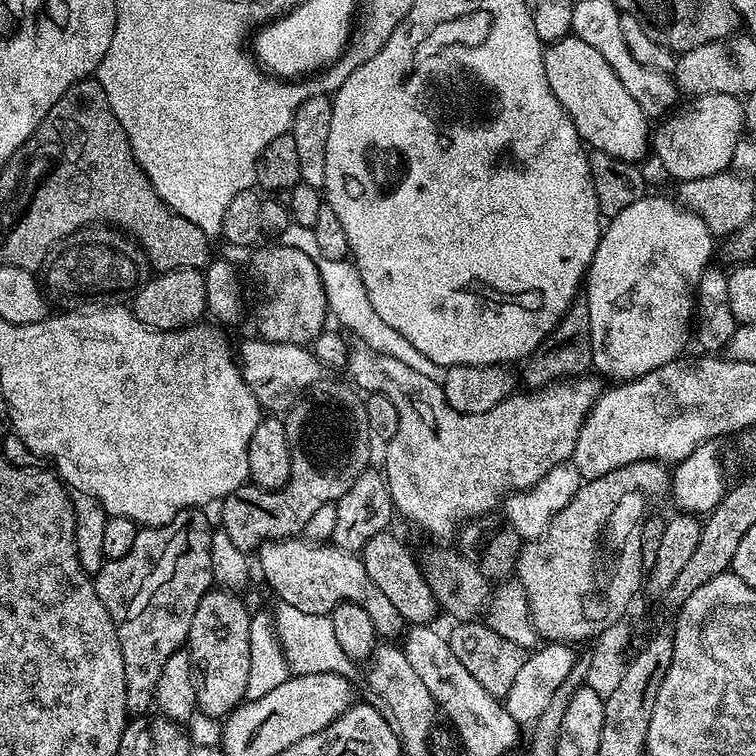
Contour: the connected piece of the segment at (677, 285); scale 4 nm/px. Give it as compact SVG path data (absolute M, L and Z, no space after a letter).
M646 194L638 202L626 206L622 214L611 217L600 233L598 250L588 267L586 299L590 310L592 368L600 371L601 377L609 376L612 382L637 380L639 376L658 370L658 366L679 360L688 340L690 344L696 287L705 268L709 267L714 237L698 214L672 200Z

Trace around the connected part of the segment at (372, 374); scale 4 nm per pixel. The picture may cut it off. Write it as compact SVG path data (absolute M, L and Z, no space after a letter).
M363 342L357 345L349 351L346 365L346 372L352 375L351 383L365 393L377 392L390 398L398 410L398 434L383 445L382 471L388 479L393 509L422 531L429 532L436 542L448 542L457 535L458 526L495 513L495 508L497 511L509 494L534 487L550 470L571 461L580 427L602 391L599 379L573 378L508 396L494 410L486 410L486 414L458 414L446 402L441 381L418 374L406 362L398 362L398 358L378 348L370 348Z

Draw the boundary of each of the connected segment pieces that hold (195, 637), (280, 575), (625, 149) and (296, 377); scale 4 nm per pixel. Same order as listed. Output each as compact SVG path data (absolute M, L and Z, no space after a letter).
M209 590L194 610L194 622L190 622L186 648L192 658L196 706L213 718L231 713L248 694L252 616L236 596L232 590Z
M303 538L287 540L269 540L258 549L260 556L260 572L264 580L280 595L280 604L295 606L305 614L329 615L332 609L341 602L357 604L370 614L370 622L374 622L377 637L396 638L405 631L406 625L398 610L374 581L366 574L363 559L357 553L337 548L331 542L313 542Z
M574 35L564 36L560 40L551 41L544 49L544 65L546 66L546 82L550 82L550 90L554 90L554 98L564 107L564 112L574 122L574 130L578 130L580 139L589 149L605 152L619 160L640 162L650 152L650 120L634 97L626 91L626 86L618 82L618 74L610 70L610 62L594 50L582 38Z
M259 338L244 340L240 348L238 344L238 363L240 373L261 409L271 410L276 414L287 413L312 385L319 384L322 379L320 361L302 344L270 342Z

